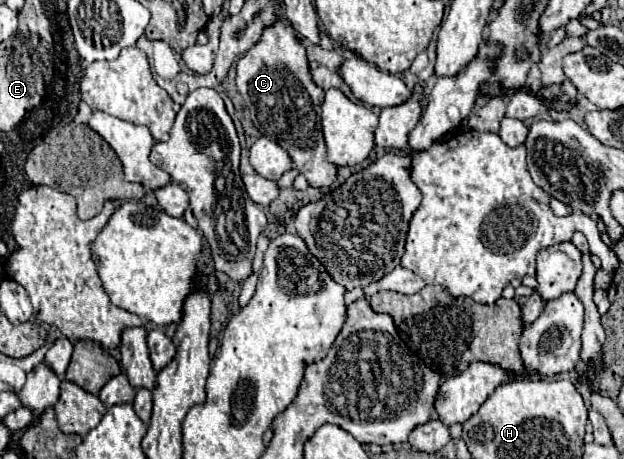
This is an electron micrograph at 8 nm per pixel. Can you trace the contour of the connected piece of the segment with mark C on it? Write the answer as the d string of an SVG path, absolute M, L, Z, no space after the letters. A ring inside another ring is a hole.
M277 18L275 24L263 30L259 42L239 58L235 80L257 130L275 140L289 154L309 186L331 186L337 178L337 166L325 158L325 142L321 142L321 104L325 92L313 82L305 48L295 38L295 30L287 20ZM297 84L301 84L301 98L293 96Z

